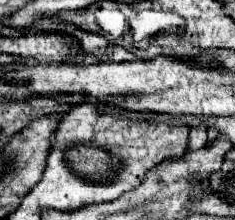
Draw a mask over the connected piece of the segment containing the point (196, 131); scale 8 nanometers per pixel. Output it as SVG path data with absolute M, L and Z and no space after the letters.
M201 123L201 125L197 125L197 127L191 129L189 149L201 149L201 147L205 147L205 143L207 143L207 129L205 129L205 125Z

